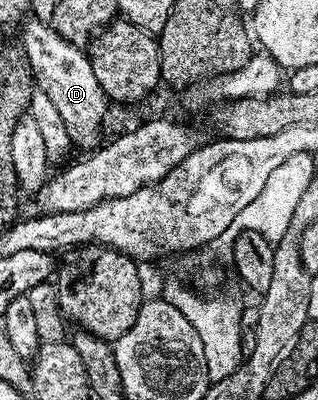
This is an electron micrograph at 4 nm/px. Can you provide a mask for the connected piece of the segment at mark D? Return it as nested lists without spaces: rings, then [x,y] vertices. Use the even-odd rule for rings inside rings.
[[[26,18],[22,27],[20,44],[31,67],[32,78],[38,90],[46,93],[56,106],[72,146],[96,148],[101,141],[99,137],[109,100],[94,76],[90,56],[78,44],[65,41],[55,29],[37,18]]]

